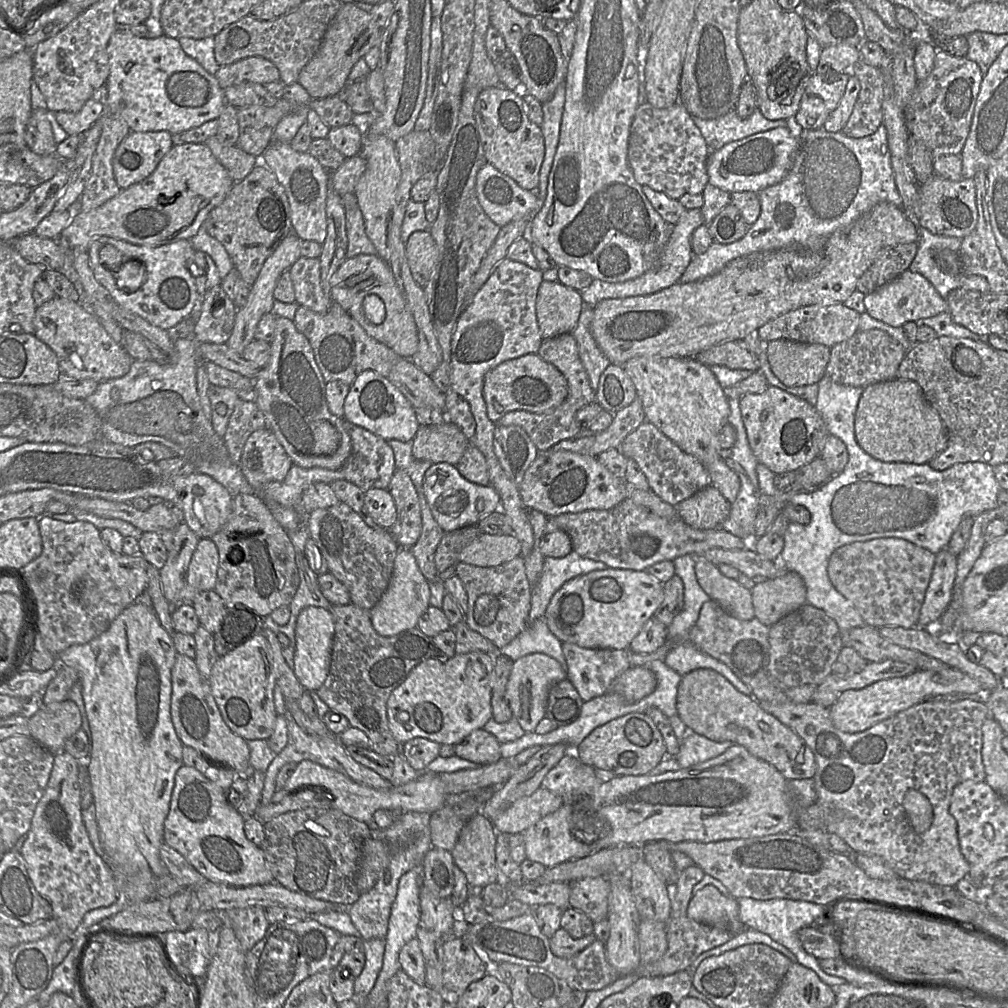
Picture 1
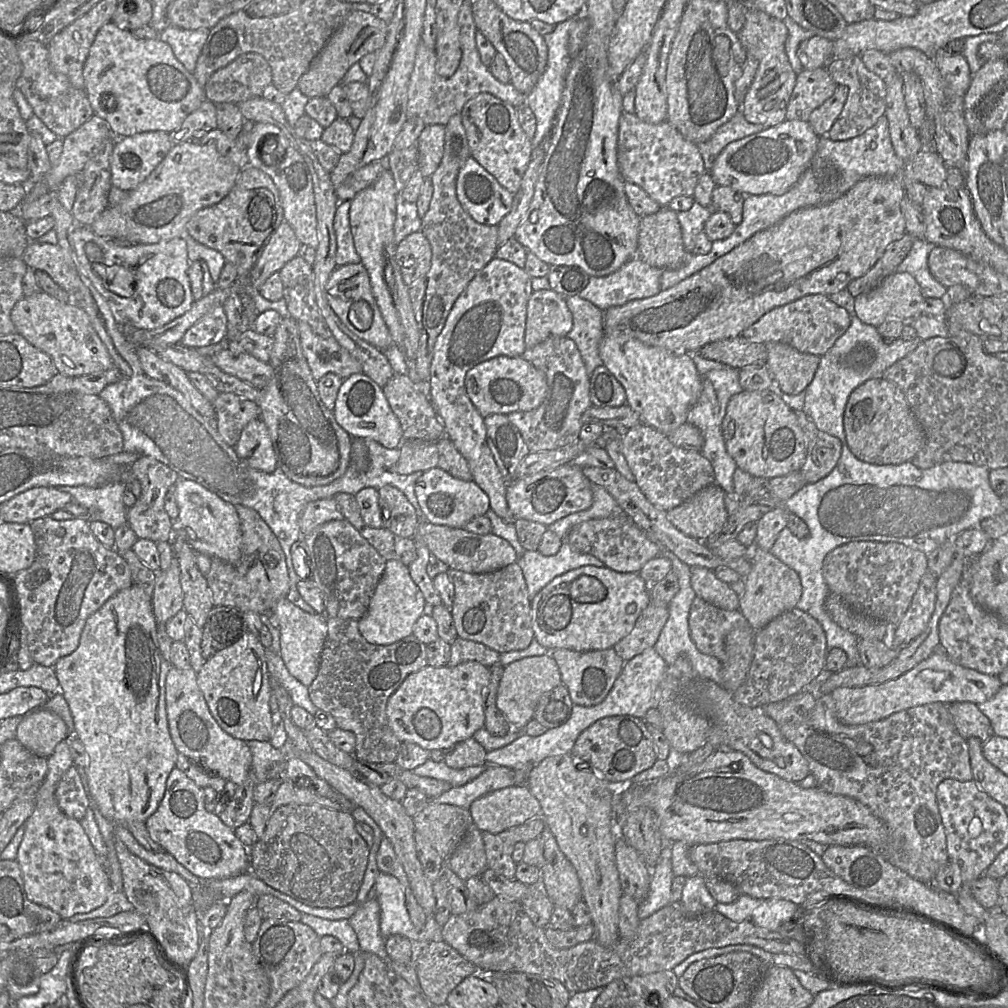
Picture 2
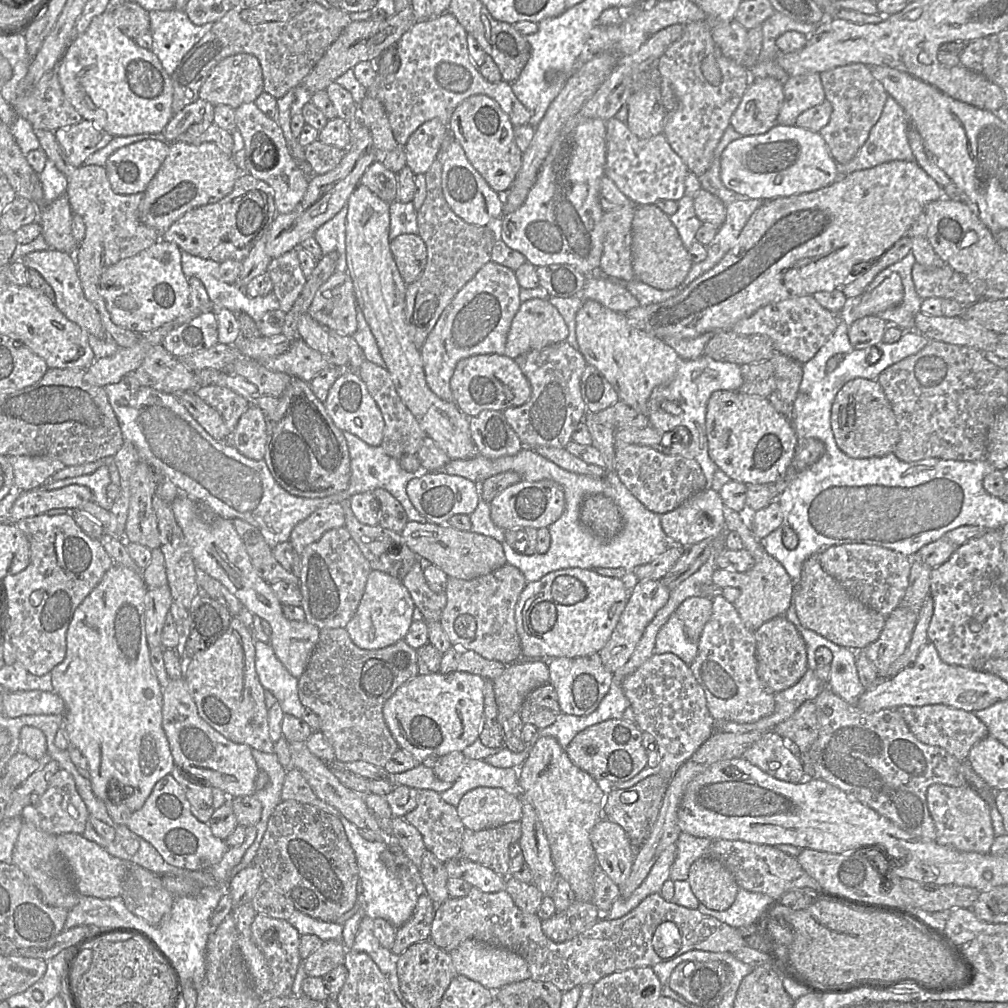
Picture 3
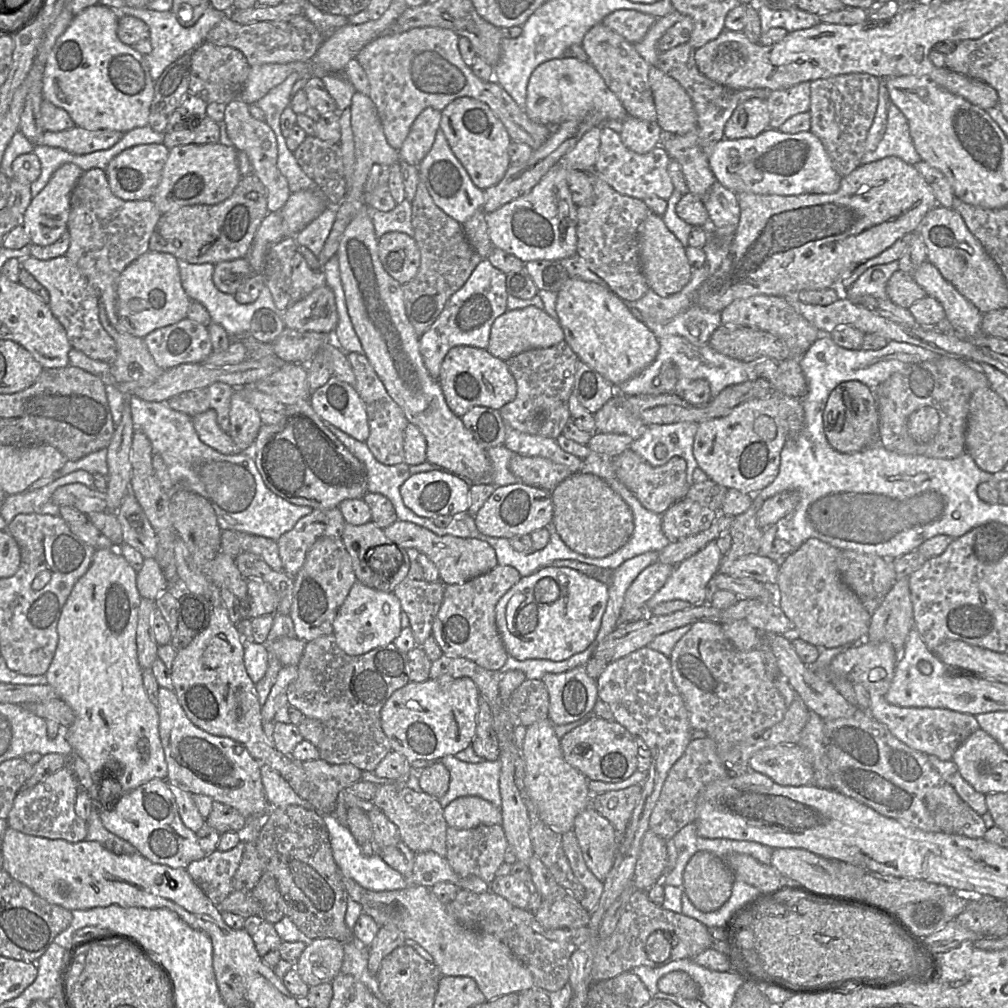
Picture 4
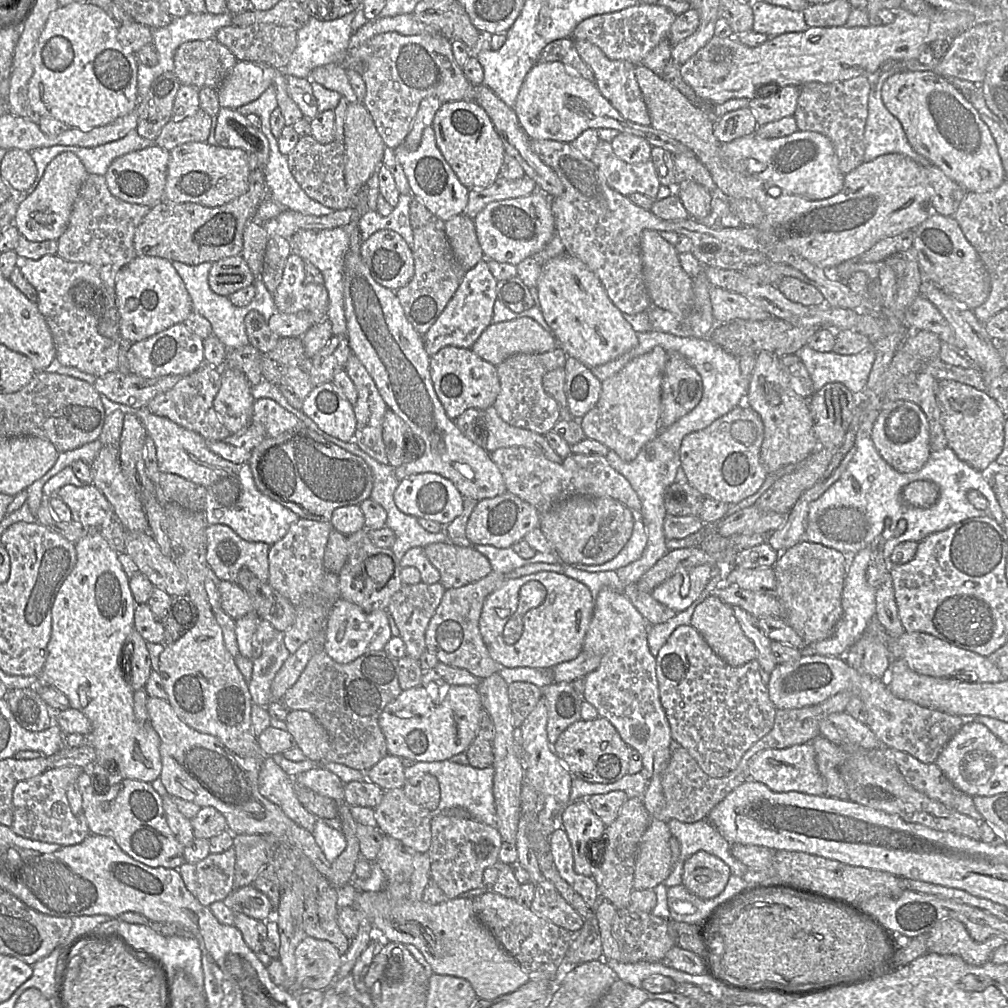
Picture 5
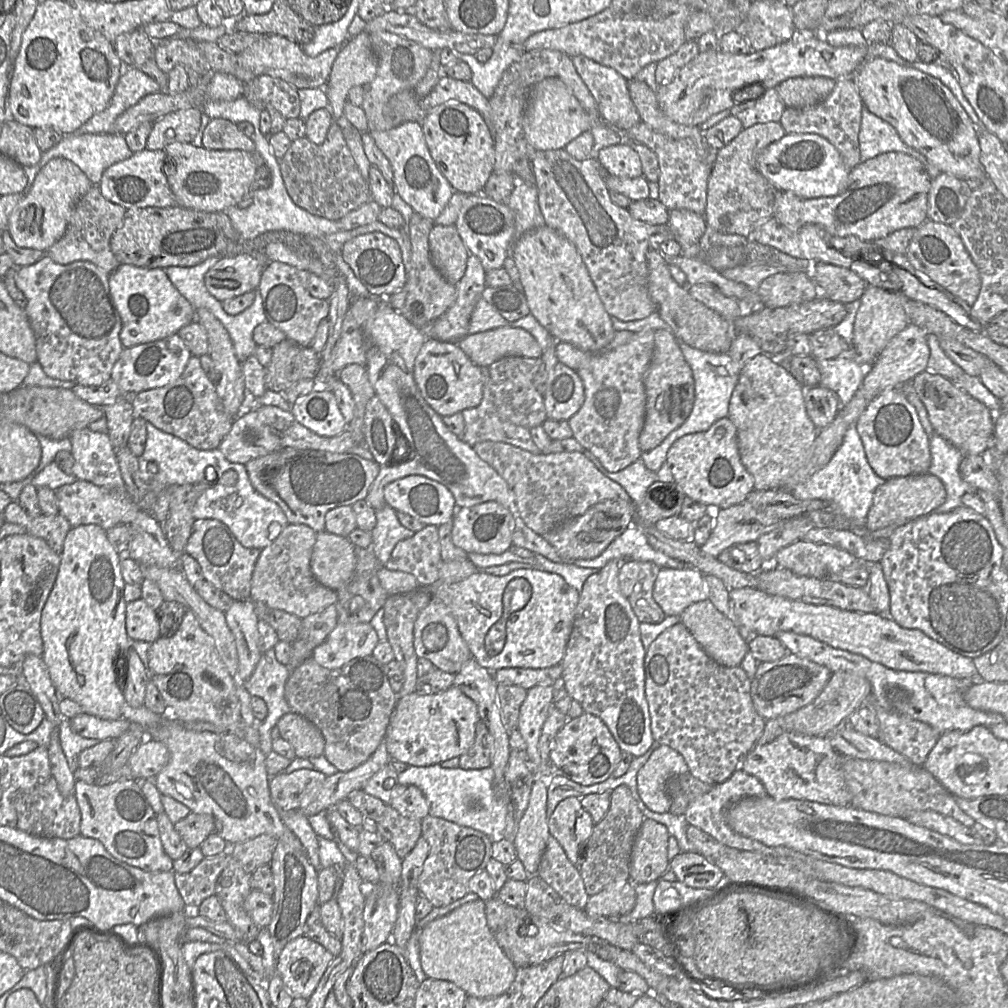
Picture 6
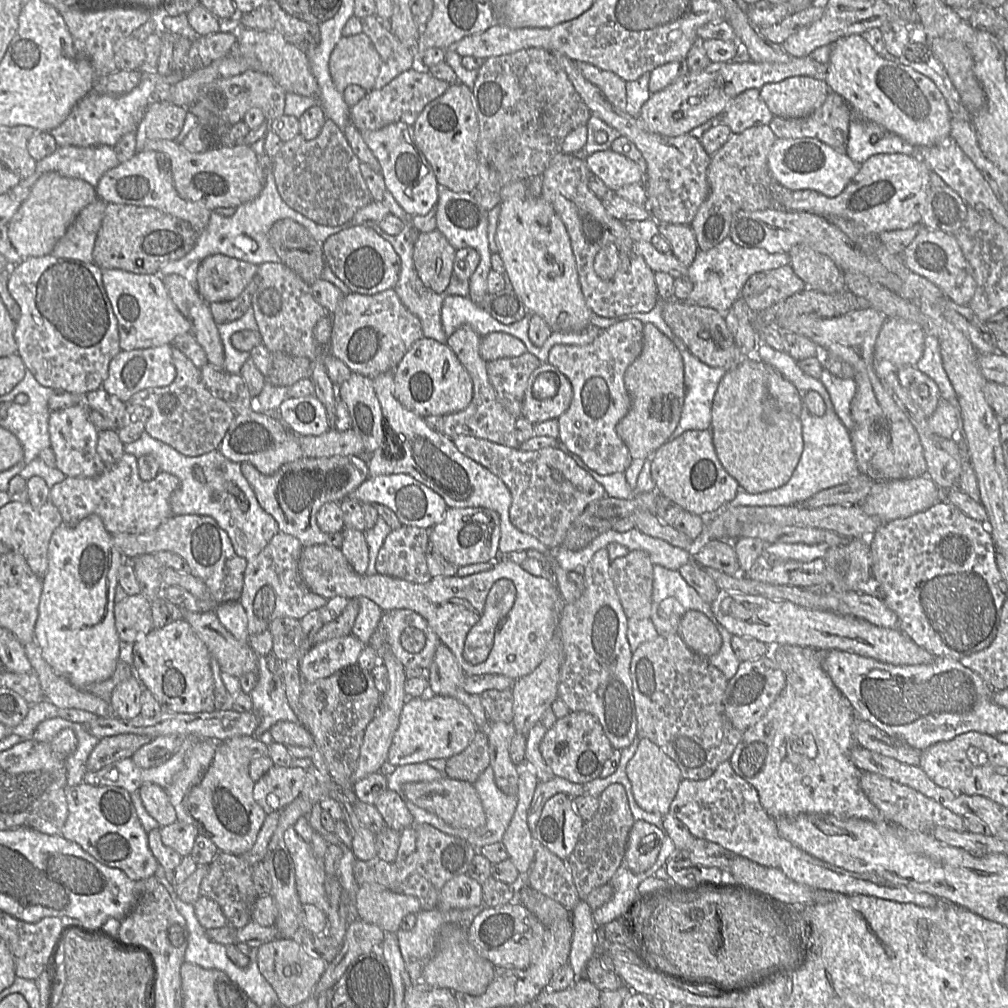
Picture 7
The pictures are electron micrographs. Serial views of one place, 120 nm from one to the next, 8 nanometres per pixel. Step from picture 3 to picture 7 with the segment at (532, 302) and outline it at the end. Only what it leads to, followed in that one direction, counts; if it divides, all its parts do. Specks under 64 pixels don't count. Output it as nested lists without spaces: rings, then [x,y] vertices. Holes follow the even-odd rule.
[[[504,332],[489,333],[482,337],[480,343],[480,355],[486,362],[513,358],[526,352],[527,348],[521,340]]]

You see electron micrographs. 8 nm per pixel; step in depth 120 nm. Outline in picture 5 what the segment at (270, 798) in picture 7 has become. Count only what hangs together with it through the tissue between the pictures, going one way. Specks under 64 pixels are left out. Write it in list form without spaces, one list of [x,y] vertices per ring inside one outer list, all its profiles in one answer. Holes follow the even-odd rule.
[[[324,767],[303,772],[294,778],[295,782],[316,793],[331,798],[337,803],[345,802],[345,785],[342,780]]]

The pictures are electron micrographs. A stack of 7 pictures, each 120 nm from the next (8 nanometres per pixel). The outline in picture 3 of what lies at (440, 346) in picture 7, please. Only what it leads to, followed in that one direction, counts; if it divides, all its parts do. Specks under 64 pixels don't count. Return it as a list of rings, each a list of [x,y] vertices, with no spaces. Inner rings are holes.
[[[481,354],[460,360],[450,380],[454,403],[467,416],[477,416],[483,410],[500,410],[525,404],[531,396],[531,386],[514,359],[504,354]]]

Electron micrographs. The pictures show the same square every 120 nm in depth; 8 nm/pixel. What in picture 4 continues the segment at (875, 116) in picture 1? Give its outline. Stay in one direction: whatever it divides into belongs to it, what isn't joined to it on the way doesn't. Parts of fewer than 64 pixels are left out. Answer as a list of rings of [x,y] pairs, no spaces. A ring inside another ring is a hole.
[[[867,73],[842,74],[810,83],[810,131],[822,141],[841,178],[861,165],[867,133],[878,105],[879,86],[880,78]]]

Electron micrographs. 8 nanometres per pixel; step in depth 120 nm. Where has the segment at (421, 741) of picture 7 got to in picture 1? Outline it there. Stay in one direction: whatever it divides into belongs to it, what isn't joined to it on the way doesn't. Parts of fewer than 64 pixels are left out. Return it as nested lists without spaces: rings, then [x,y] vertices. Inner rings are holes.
[[[474,651],[447,661],[429,658],[414,667],[387,701],[389,729],[400,747],[416,737],[455,745],[492,718],[491,693],[495,657]]]

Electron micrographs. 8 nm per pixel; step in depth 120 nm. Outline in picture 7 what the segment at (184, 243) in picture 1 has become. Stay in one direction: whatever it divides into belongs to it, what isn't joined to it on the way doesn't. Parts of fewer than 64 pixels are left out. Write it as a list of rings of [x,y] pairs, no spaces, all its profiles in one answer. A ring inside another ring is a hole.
[[[56,172],[42,174],[30,189],[27,199],[7,223],[8,238],[23,258],[50,255],[80,211],[97,199],[96,189],[82,179]],[[106,269],[102,270],[102,281],[117,319],[121,350],[128,351],[171,344],[177,336],[191,332],[189,321],[174,304],[158,273],[135,274],[121,269]]]

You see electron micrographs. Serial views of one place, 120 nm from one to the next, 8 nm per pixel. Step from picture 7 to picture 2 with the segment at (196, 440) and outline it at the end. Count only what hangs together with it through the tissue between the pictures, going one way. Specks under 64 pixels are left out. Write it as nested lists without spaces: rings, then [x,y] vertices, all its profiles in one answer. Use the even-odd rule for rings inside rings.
[[[221,392],[212,402],[216,412],[217,430],[232,447],[237,444],[243,428],[253,419],[260,418],[258,402],[234,393]]]

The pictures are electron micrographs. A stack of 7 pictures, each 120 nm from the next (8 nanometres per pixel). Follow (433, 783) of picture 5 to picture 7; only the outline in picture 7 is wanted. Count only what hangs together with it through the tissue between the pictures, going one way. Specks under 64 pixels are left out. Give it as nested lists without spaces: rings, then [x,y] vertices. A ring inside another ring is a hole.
[[[393,790],[382,793],[374,803],[387,827],[402,831],[414,826],[414,818],[409,811],[404,795]]]

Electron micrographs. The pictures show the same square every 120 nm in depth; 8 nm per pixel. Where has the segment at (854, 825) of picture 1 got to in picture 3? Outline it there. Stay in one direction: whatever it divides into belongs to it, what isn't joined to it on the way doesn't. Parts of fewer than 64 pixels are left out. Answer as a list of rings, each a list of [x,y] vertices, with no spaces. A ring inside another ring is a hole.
[[[828,688],[813,702],[816,705],[818,736],[810,749],[799,755],[805,776],[836,786],[913,837],[936,841],[926,792],[933,784],[966,785],[961,772],[962,761],[938,746],[920,742],[895,709],[867,713],[856,705],[848,704]]]

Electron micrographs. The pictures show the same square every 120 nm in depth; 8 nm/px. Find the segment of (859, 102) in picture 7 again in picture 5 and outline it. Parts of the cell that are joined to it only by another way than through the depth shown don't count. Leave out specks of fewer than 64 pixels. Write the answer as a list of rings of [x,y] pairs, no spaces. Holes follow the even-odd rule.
[[[932,71],[900,72],[887,78],[881,97],[886,108],[901,122],[912,148],[967,192],[988,192],[1006,181],[989,128],[951,80]]]

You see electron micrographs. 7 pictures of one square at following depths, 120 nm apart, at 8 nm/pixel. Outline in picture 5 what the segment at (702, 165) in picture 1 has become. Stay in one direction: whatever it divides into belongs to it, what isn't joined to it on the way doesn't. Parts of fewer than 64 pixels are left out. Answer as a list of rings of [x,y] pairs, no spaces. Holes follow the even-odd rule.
[[[601,139],[590,160],[604,175],[607,184],[622,195],[638,192],[657,198],[661,182],[651,160],[639,164],[624,162],[614,153],[611,143]]]

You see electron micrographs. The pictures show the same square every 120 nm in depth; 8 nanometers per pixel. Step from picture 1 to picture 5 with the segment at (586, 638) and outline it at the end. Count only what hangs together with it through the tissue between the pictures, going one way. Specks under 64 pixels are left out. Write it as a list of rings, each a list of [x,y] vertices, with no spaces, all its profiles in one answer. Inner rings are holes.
[[[538,571],[510,578],[485,599],[479,630],[490,656],[499,665],[552,669],[582,651],[594,600],[586,585],[562,573]]]

